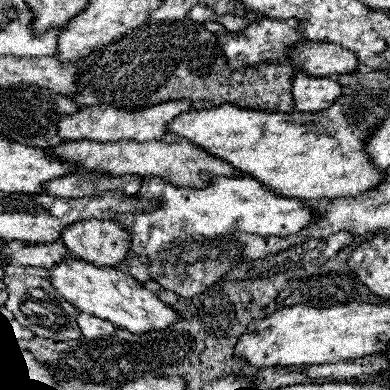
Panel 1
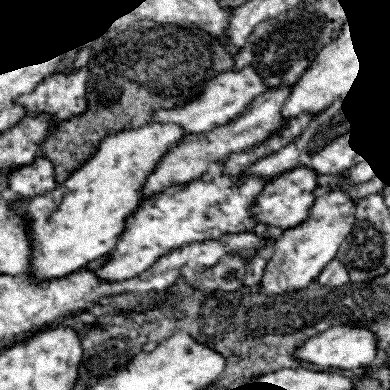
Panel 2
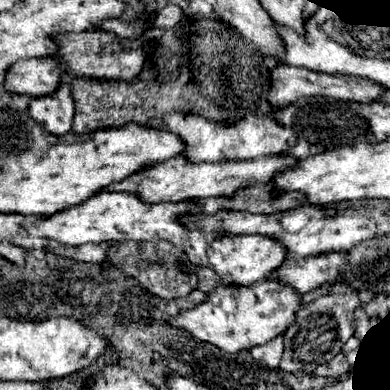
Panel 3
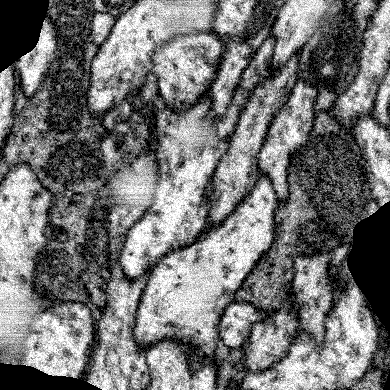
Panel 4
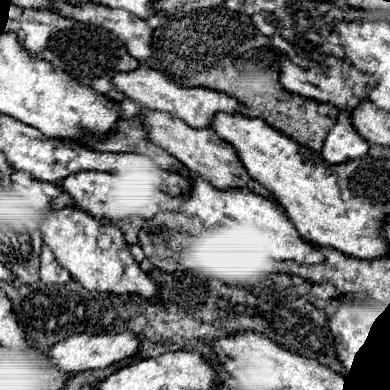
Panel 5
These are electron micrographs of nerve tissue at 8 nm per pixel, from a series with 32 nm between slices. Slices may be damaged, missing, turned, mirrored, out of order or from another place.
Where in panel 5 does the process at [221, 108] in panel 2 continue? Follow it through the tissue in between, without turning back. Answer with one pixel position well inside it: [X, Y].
[197, 108]

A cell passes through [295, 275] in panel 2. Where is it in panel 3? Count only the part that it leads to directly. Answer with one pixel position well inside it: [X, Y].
[236, 317]

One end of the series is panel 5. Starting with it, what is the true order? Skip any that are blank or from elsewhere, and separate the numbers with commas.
5, 3, 1, 4, 2

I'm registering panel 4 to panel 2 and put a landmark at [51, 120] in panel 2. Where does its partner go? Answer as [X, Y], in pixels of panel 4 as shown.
[294, 296]

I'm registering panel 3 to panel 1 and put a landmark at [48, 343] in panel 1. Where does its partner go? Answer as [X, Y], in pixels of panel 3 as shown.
[306, 379]

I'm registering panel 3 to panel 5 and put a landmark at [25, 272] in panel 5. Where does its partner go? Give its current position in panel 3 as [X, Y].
[294, 363]

